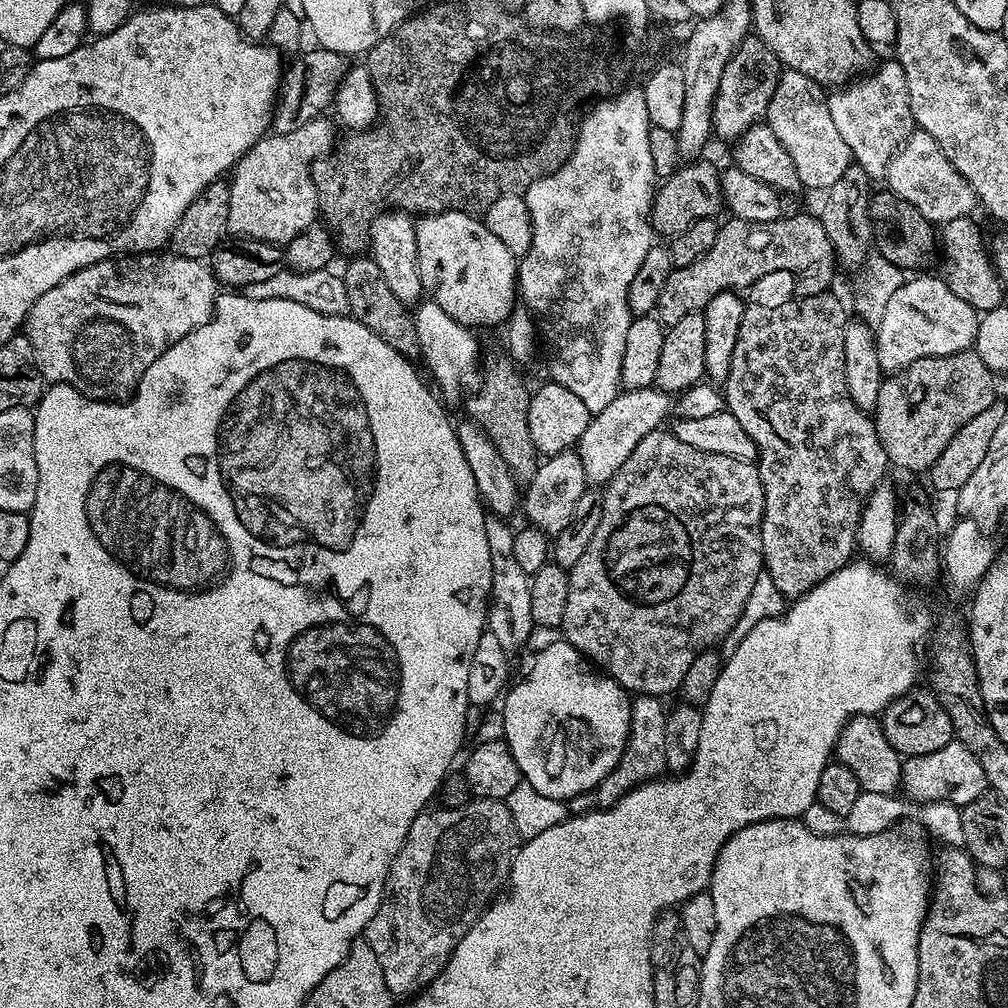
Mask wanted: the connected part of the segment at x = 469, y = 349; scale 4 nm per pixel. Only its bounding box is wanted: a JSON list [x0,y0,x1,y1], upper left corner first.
[413,300,482,400]

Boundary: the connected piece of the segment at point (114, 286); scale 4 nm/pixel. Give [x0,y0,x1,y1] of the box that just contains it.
[23,250,218,401]

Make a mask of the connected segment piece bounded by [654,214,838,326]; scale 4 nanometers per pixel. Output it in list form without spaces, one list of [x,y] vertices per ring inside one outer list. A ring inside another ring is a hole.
[[[788,214],[770,222],[728,218],[728,221],[720,224],[714,246],[710,246],[702,258],[690,262],[690,266],[673,267],[670,278],[666,278],[666,286],[662,286],[662,294],[658,294],[654,315],[665,326],[673,324],[686,318],[686,314],[703,312],[706,302],[710,302],[714,294],[748,288],[755,280],[772,276],[775,272],[813,276],[817,289],[828,290],[833,287],[831,284],[836,270],[838,263],[835,250],[823,229],[822,220],[815,215]]]

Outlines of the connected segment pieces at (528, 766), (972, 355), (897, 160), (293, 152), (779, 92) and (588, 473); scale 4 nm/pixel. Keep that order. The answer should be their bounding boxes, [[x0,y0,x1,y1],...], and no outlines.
[[503,638,632,802],[874,350,998,473],[886,130,978,226],[228,119,338,246],[766,70,853,190],[578,386,673,486]]

